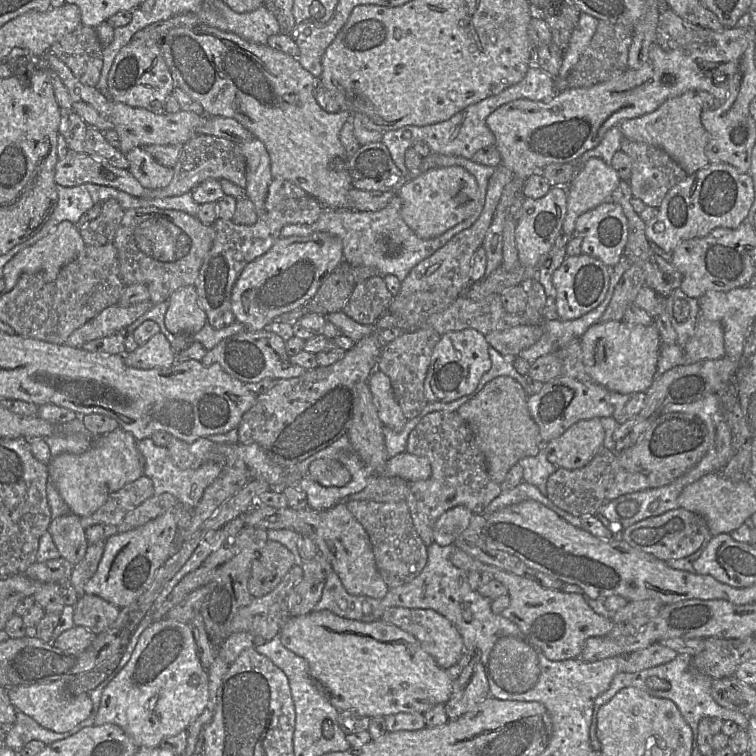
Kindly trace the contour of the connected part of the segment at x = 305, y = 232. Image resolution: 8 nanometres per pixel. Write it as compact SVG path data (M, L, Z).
M429 153L422 159L417 170L410 171L409 179L415 178L429 169L449 166L461 166L472 174L479 189L479 200L475 212L463 222L447 230L442 235L422 239L404 222L401 216L401 199L398 194L394 195L387 206L379 211L355 211L352 209L323 209L320 217L312 224L287 224L281 231L283 238L290 236L308 236L315 232L325 231L341 239L343 245L344 261L350 266L372 267L377 275L395 275L400 281L422 260L430 257L438 249L443 247L455 235L470 228L479 218L485 204L488 183L495 168L485 166L460 156L446 156Z

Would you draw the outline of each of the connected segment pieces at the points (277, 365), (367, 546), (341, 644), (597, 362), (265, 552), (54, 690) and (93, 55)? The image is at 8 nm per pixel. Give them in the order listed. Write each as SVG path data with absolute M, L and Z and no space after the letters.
M266 329L242 331L222 340L205 354L201 363L205 366L217 363L228 374L244 383L256 383L265 378L289 379L298 377L306 371L305 368L290 361L285 341Z
M255 503L245 513L245 524L265 530L290 529L310 537L319 552L330 562L333 571L339 576L346 591L351 595L383 598L389 591L377 570L370 538L364 527L348 510L346 504L339 503L328 510L301 510L274 508Z
M312 610L305 615L288 617L282 625L279 634L283 646L285 646L296 655L304 658L308 662L312 682L318 688L318 690L326 696L330 703L340 712L343 710L350 710L358 713L360 716L368 716L370 718L377 716L386 717L401 712L424 714L438 704L447 703L452 694L455 670L447 670L442 668L432 657L432 655L430 655L422 648L420 642L412 634L393 624L384 622L381 619L373 622L362 622L358 620L343 618L329 610Z
M609 320L591 325L580 338L582 360L586 372L592 380L603 385L611 392L620 394L646 392L652 385L657 373L661 339L655 324L629 324L621 321Z
M267 540L252 561L248 590L253 598L271 592L295 565L293 553L278 541Z
M65 680L9 687L8 697L17 712L26 714L40 726L57 733L70 731L86 720L92 711L92 701L89 695L87 693L73 695Z
M80 25L55 42L52 52L84 85L95 87L103 67L103 46L95 28Z

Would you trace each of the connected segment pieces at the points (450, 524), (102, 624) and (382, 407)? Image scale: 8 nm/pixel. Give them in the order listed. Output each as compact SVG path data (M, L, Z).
M463 505L446 511L434 525L434 541L441 546L454 544L457 537L469 527L473 514Z
M85 594L74 605L73 622L97 635L117 619L119 611L120 608L103 598Z
M375 369L367 384L373 396L378 417L384 426L395 432L402 430L407 418L395 398L390 378L382 371Z

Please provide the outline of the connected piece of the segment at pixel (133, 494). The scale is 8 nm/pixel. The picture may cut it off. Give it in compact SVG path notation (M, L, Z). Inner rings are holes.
M142 475L138 479L112 492L105 503L93 514L80 517L81 526L84 529L95 524L110 524L117 526L127 512L133 510L154 494L152 480Z

